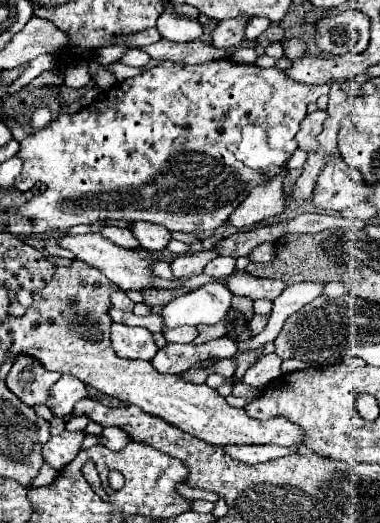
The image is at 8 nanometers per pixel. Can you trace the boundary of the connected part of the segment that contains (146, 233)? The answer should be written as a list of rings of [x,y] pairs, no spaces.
[[[147,221],[129,223],[129,231],[139,241],[139,247],[143,247],[147,251],[165,249],[167,243],[171,241],[171,233],[165,227],[153,225],[153,223],[147,223]]]

